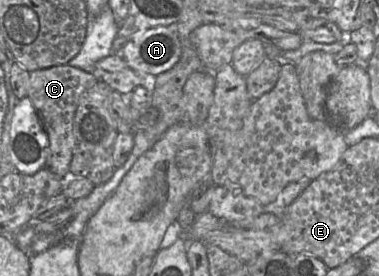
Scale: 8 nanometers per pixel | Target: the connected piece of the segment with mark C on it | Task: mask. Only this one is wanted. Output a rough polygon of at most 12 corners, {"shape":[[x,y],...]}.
{"shape":[[70,64],[29,72],[48,135],[46,169],[68,177],[81,95],[98,81]]}

